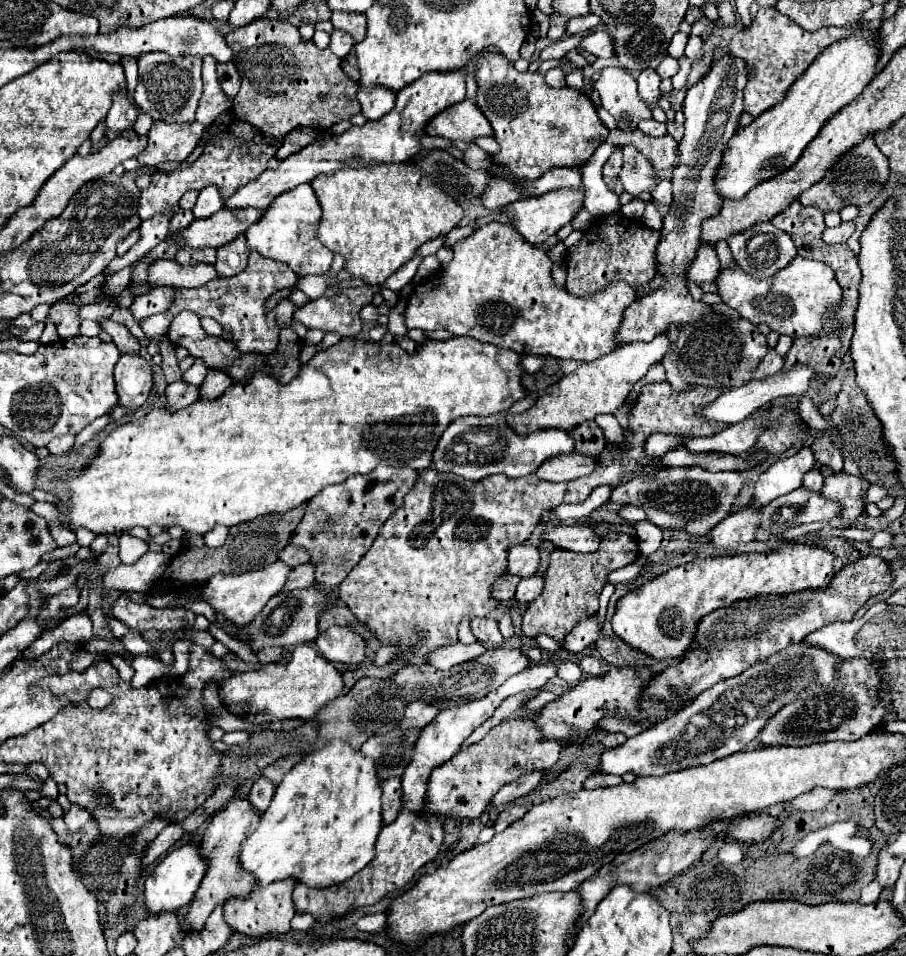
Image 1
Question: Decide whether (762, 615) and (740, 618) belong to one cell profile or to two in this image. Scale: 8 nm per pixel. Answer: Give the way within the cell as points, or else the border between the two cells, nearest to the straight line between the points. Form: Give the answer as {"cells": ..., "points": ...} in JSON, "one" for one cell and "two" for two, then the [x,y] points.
{"cells":"one","points":[[750,613]]}

